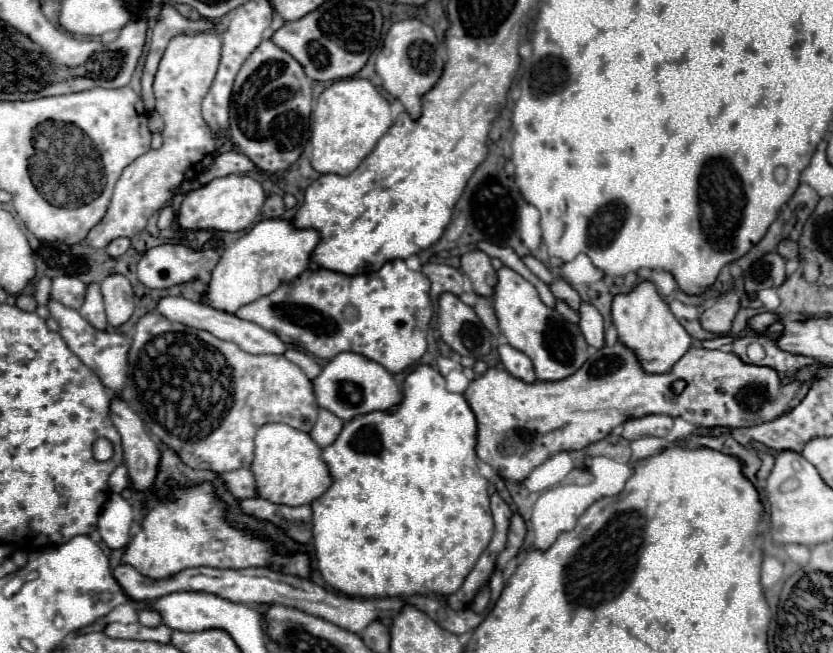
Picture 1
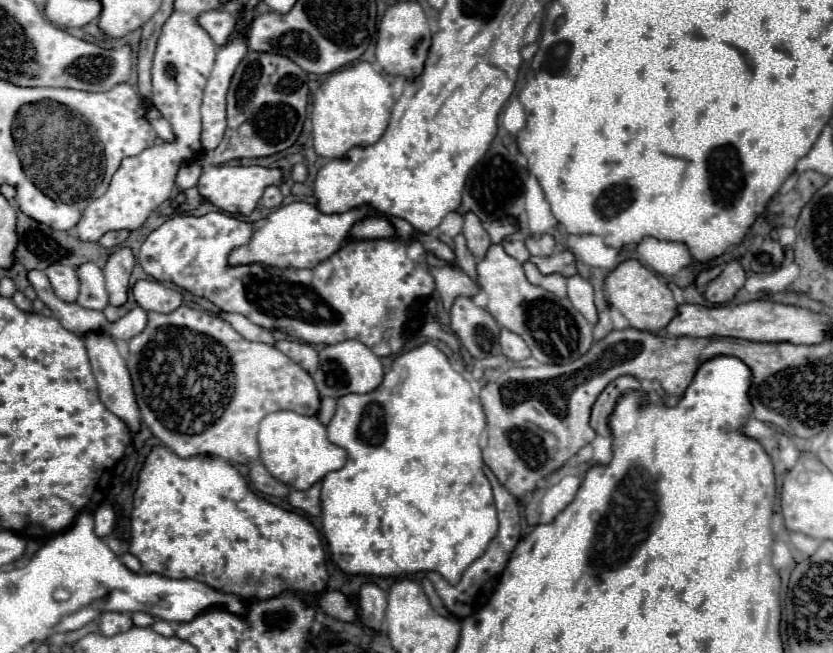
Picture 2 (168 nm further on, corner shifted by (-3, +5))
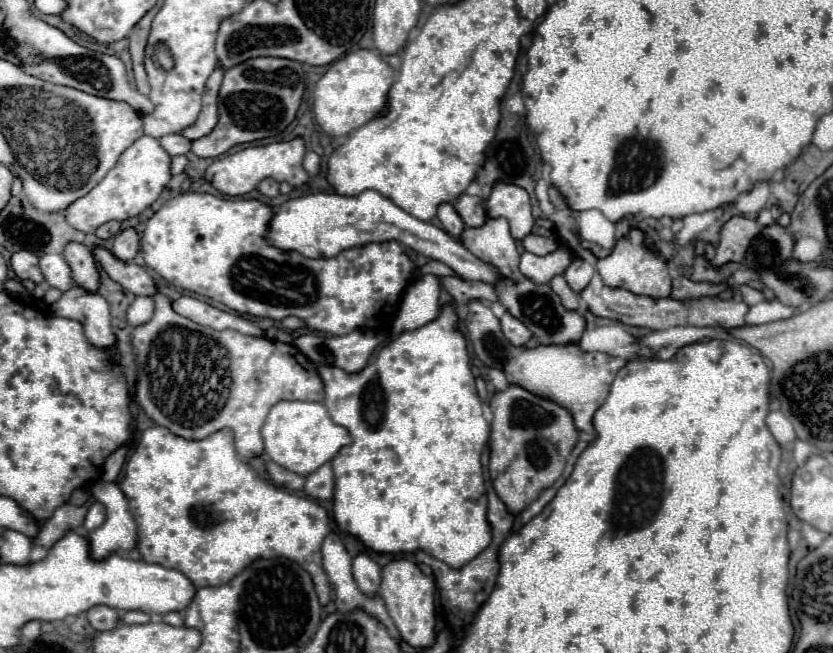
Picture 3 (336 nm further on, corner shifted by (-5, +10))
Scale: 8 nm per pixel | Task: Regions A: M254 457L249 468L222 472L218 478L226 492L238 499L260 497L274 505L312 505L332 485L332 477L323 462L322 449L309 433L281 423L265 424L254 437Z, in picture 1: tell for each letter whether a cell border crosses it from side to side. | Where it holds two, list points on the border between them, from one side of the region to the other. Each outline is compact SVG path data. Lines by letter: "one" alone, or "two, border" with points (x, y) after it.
A: two, border (249, 468), (254, 478), (255, 494), (257, 496)

